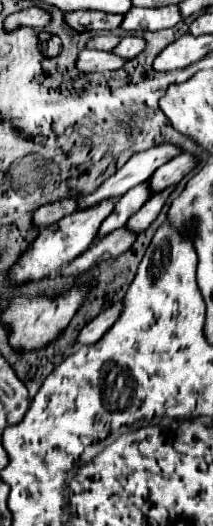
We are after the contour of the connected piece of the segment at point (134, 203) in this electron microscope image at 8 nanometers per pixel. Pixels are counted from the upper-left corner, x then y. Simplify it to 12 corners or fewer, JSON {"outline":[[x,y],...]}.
{"outline":[[149,182],[135,186],[101,224],[99,238],[125,226],[149,198]]}

